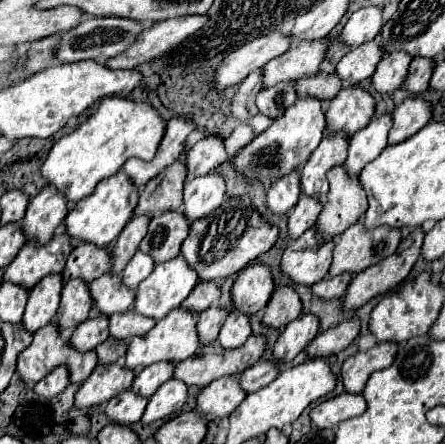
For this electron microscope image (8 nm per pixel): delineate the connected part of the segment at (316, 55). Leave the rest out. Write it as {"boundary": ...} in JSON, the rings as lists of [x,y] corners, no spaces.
{"boundary":[[[302,41],[290,47],[276,61],[270,61],[262,69],[262,87],[274,87],[286,81],[298,81],[302,77],[312,77],[326,53],[326,41]]]}

